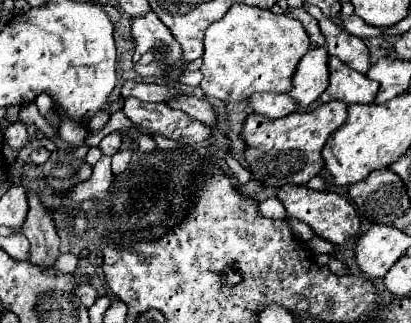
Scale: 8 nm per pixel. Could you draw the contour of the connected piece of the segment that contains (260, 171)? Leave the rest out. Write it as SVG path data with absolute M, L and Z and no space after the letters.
M339 100L321 104L313 112L291 112L277 120L271 120L261 114L249 114L243 124L241 136L245 140L245 160L249 164L253 180L257 180L265 188L281 188L285 184L305 186L321 172L321 150L331 132L343 126L345 118L347 106Z

